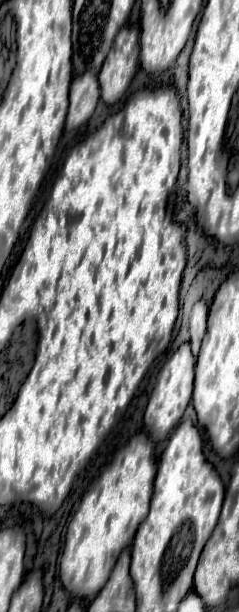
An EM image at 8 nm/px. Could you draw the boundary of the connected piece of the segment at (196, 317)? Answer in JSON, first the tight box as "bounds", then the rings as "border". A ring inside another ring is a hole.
{"bounds":[190,301,208,357],"border":[[[198,301],[192,309],[192,317],[190,317],[190,345],[192,345],[192,353],[198,357],[202,339],[206,335],[206,321],[208,321],[208,305],[204,301]]]}

